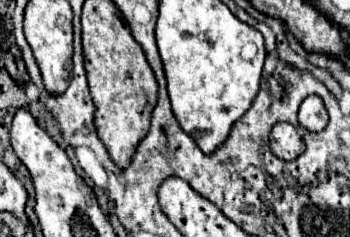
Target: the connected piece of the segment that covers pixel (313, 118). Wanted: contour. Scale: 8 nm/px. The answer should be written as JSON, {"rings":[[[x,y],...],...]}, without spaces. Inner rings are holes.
{"rings":[[[309,96],[299,108],[299,124],[309,132],[321,132],[329,124],[327,110],[319,96]]]}

